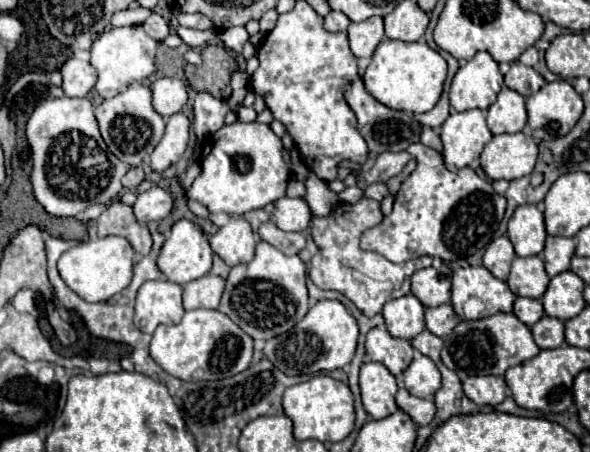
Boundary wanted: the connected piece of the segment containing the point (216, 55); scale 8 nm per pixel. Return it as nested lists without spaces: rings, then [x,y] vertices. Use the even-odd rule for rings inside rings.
[[[206,46],[202,50],[204,62],[196,66],[196,70],[190,76],[194,90],[210,92],[218,100],[228,100],[232,94],[230,78],[234,72],[238,72],[238,62],[228,54],[224,46]],[[194,74],[200,74],[198,80],[192,80]]]

